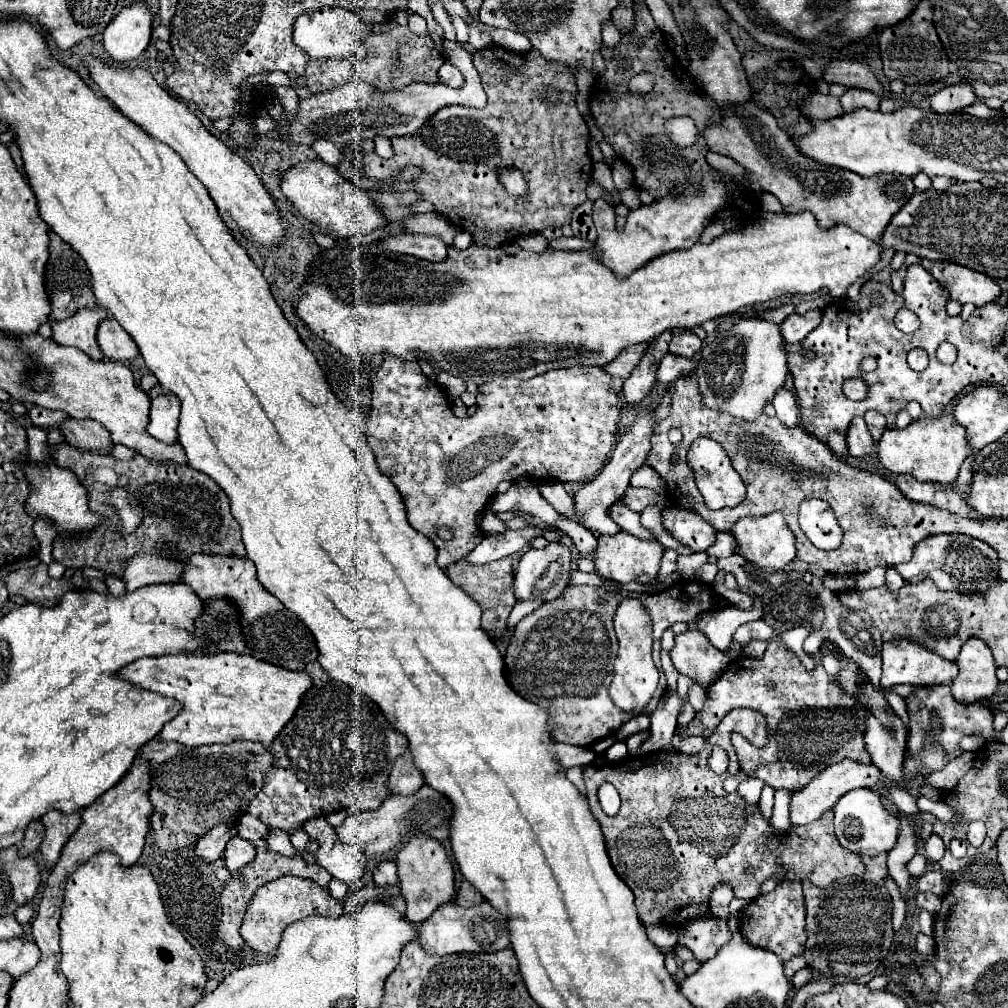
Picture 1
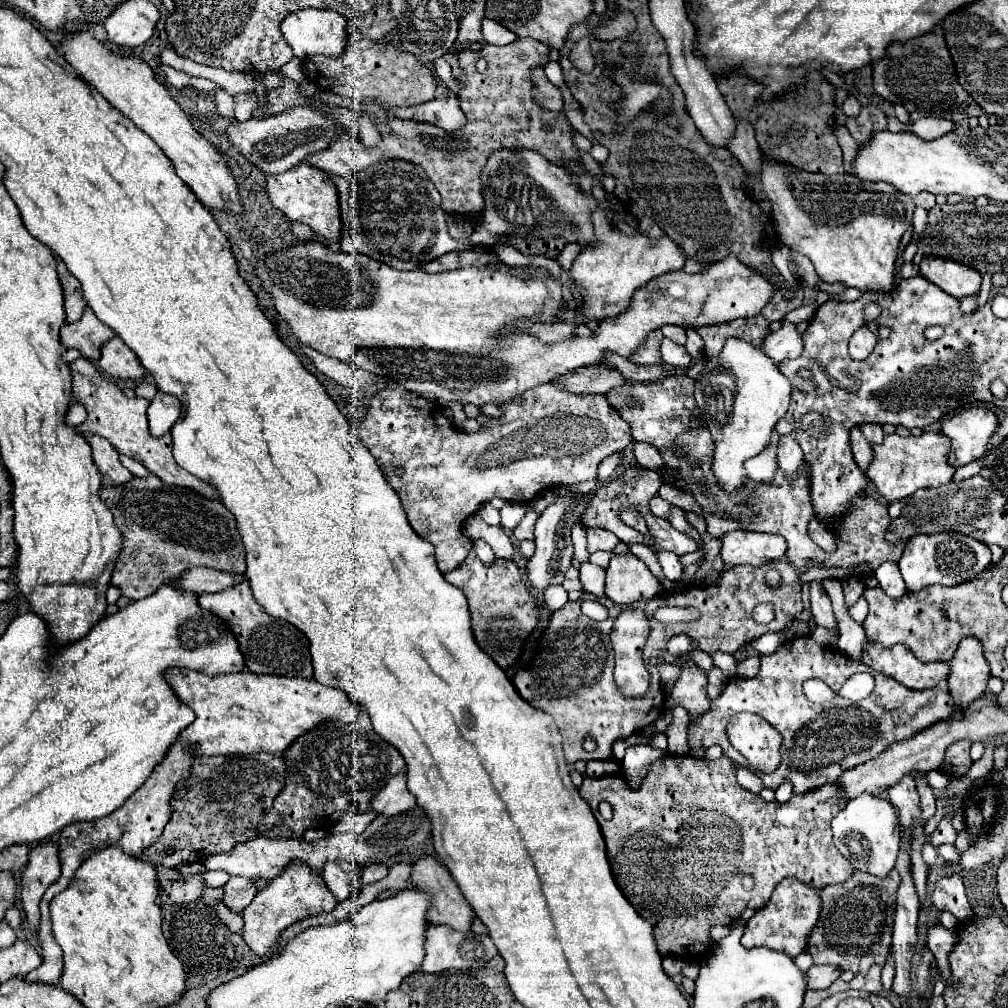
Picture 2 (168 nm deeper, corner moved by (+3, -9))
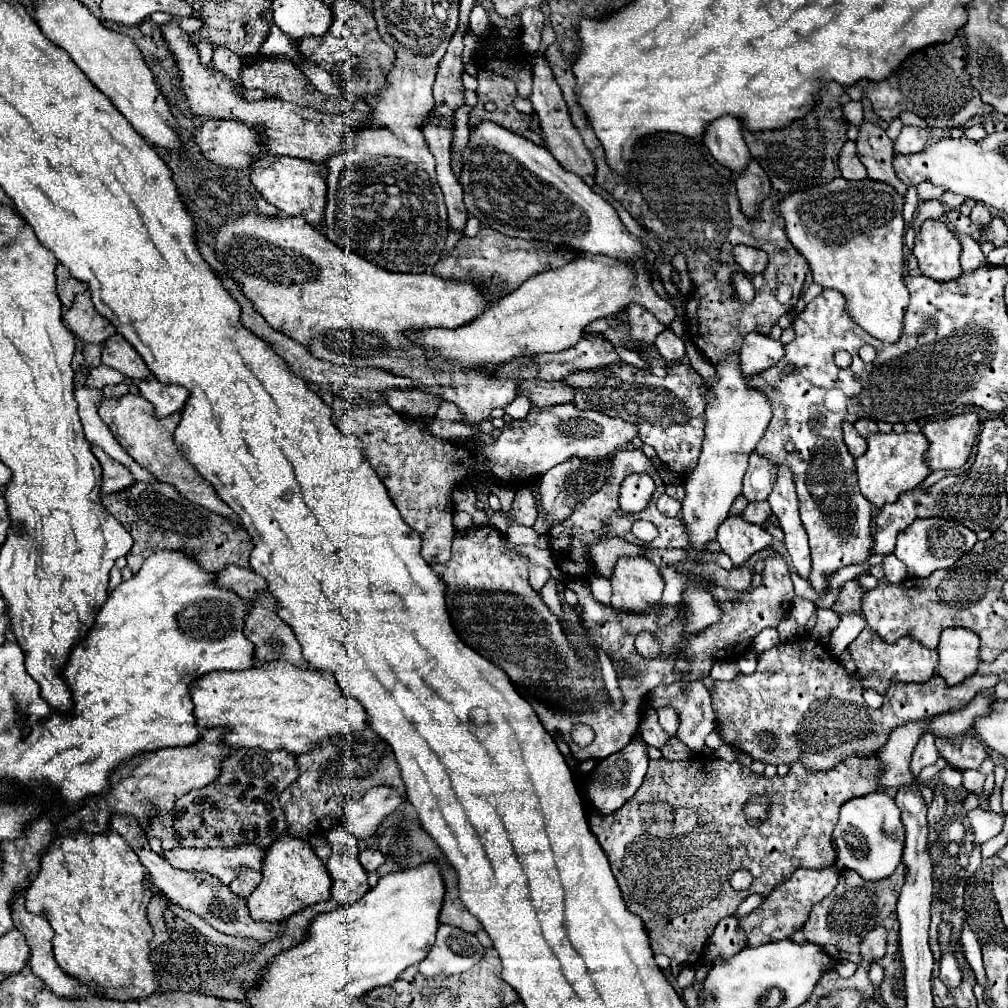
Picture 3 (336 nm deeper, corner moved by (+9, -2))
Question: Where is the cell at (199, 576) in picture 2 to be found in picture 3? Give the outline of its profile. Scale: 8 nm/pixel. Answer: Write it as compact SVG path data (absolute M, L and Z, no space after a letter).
M229 564L221 572L217 572L215 582L219 582L221 588L231 590L245 600L255 598L257 590L265 590L265 580L261 576L257 576L255 572L251 572L247 568L241 568L237 564Z

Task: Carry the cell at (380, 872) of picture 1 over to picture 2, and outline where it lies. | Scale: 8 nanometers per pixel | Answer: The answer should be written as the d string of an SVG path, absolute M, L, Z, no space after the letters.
M369 863L363 867L363 883L375 883L387 877L387 865L385 863Z

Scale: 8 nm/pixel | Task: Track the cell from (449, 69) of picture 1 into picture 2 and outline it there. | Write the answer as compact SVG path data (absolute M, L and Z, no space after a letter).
M451 91L443 99L431 99L417 107L395 107L391 115L405 121L429 123L429 125L441 127L447 133L455 133L465 125L465 115L459 107L459 99Z

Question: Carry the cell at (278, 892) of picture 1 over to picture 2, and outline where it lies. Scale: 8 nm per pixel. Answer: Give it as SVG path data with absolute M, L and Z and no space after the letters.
M289 863L285 871L277 879L269 881L267 887L263 887L255 895L251 905L243 909L243 921L245 921L243 939L259 957L265 957L269 949L279 941L283 929L297 923L299 919L329 913L335 909L335 905L337 905L335 895L327 889L323 877L317 871L305 867L305 863Z

